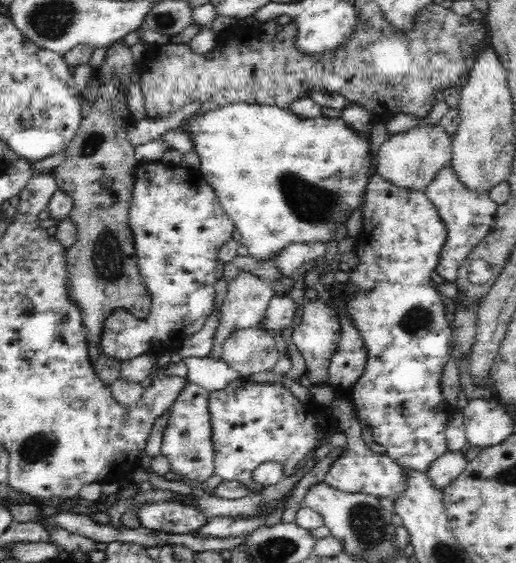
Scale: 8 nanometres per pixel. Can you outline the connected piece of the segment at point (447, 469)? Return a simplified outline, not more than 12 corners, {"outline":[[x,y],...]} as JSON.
{"outline":[[447,451],[432,463],[427,477],[444,490],[468,463],[460,451]]}

